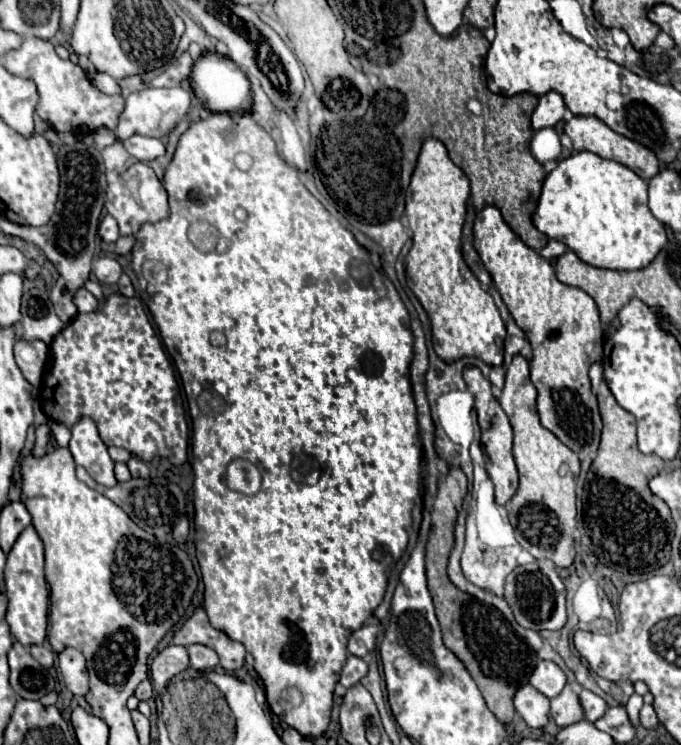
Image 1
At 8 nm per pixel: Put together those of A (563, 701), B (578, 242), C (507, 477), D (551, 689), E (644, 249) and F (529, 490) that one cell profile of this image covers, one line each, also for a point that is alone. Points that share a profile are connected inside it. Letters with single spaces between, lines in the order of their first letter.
A
B E
C
D
F

